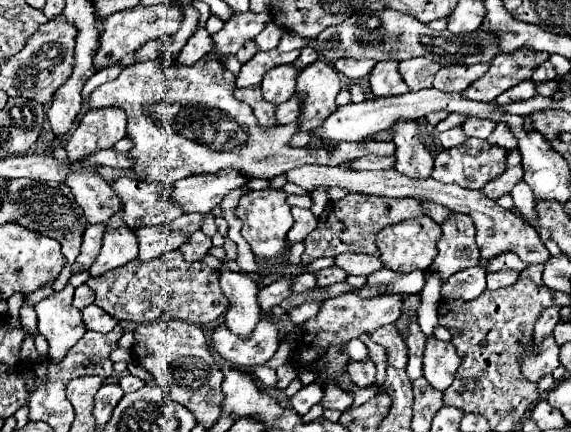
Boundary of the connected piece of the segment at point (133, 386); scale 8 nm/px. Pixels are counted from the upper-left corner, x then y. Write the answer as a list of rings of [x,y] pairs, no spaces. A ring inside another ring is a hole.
[[[131,374],[121,376],[119,384],[121,384],[123,392],[135,392],[135,390],[139,390],[139,388],[143,388],[143,386],[145,386],[145,382],[143,382],[141,378],[135,378],[135,376],[131,376]]]

